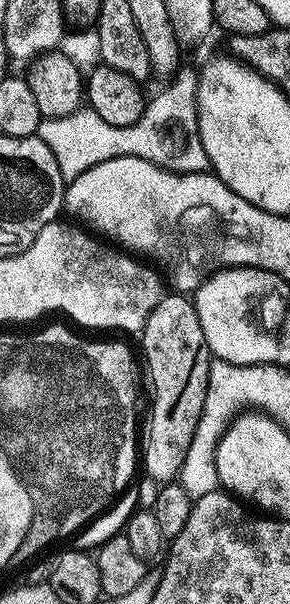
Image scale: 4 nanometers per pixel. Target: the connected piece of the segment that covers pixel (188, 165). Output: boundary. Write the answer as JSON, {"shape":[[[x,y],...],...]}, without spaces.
{"shape":[[[182,66],[176,72],[170,87],[165,87],[157,96],[150,98],[145,104],[143,117],[135,121],[135,125],[107,125],[99,113],[82,109],[59,119],[42,119],[37,127],[37,138],[55,153],[55,165],[59,165],[59,173],[68,181],[79,177],[83,173],[115,157],[139,157],[151,161],[155,166],[168,171],[175,171],[178,175],[199,175],[210,170],[207,149],[203,149],[203,141],[199,137],[199,121],[197,120],[197,84],[199,75],[196,70]]]}

